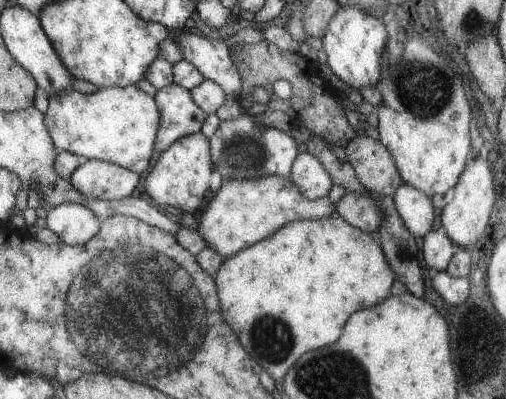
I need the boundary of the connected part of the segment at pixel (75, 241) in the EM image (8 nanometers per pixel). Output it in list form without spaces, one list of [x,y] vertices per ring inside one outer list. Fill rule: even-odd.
[[[61,203],[47,208],[45,224],[66,245],[84,245],[97,234],[101,219],[86,206]]]

